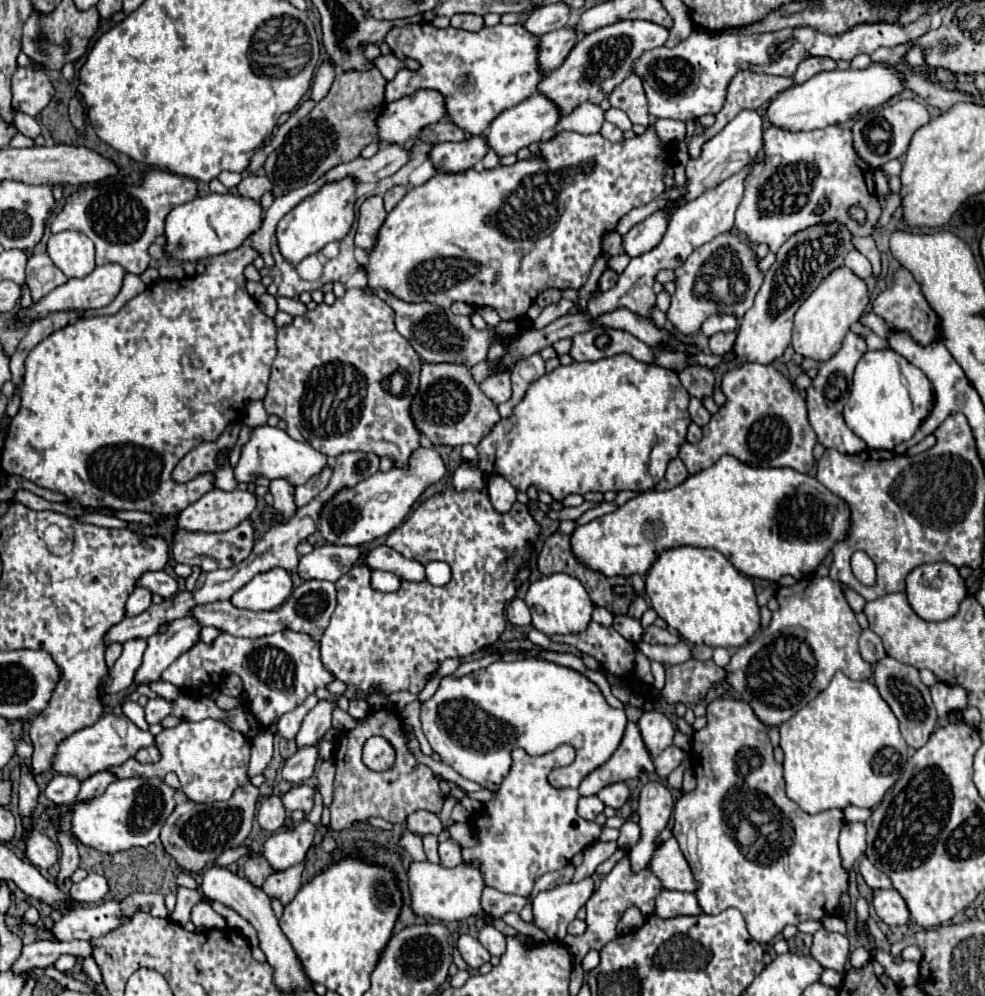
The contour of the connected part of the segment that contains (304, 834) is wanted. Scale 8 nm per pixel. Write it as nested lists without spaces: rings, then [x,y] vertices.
[[[302,821],[294,825],[292,829],[282,829],[278,833],[272,833],[262,849],[262,857],[268,861],[268,865],[274,871],[288,869],[292,865],[302,863],[308,847],[312,845],[316,827],[310,821]]]

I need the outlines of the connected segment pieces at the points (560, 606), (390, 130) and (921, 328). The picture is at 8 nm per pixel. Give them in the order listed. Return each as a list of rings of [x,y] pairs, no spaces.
[[[556,573],[556,575],[542,577],[542,579],[534,581],[530,585],[524,601],[530,607],[532,625],[548,637],[554,633],[580,633],[590,623],[590,615],[594,609],[582,583],[566,573]]]
[[[416,91],[384,107],[376,121],[378,141],[408,145],[426,125],[440,121],[444,115],[444,99],[438,91]]]
[[[904,267],[896,269],[894,279],[892,279],[892,287],[888,291],[882,291],[876,297],[876,301],[872,303],[872,311],[878,317],[882,317],[892,331],[906,331],[906,333],[910,333],[910,337],[914,337],[914,341],[918,341],[918,345],[922,345],[922,347],[932,345],[934,341],[942,339],[942,335],[940,335],[940,317],[928,305],[926,297],[922,295],[922,289],[920,289],[918,281]]]

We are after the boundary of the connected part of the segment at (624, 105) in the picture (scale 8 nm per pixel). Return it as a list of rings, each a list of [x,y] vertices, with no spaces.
[[[628,75],[618,89],[612,91],[610,103],[616,109],[622,109],[632,123],[640,123],[644,127],[650,125],[650,115],[648,115],[648,105],[646,105],[646,95],[642,89],[642,79],[638,75]]]

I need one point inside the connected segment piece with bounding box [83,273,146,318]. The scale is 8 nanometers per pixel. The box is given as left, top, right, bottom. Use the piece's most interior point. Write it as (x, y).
(131, 286)

